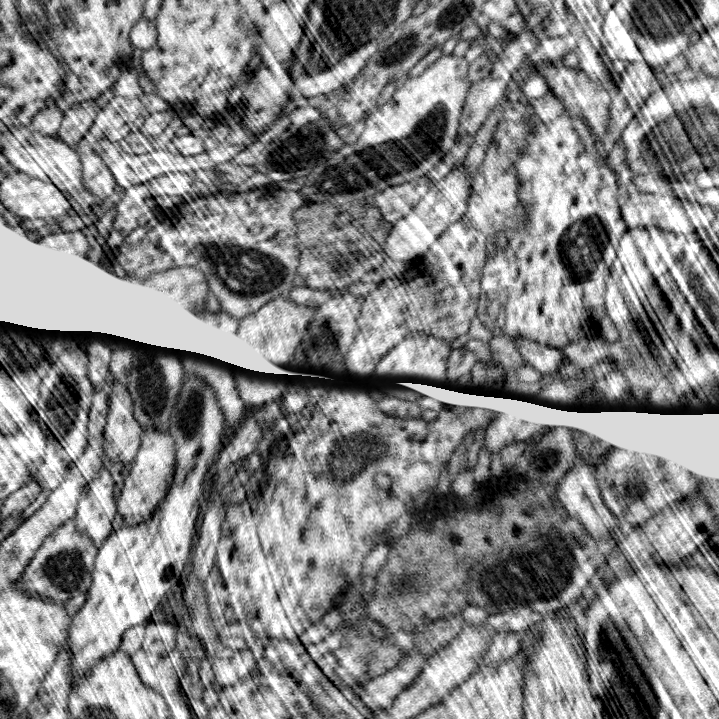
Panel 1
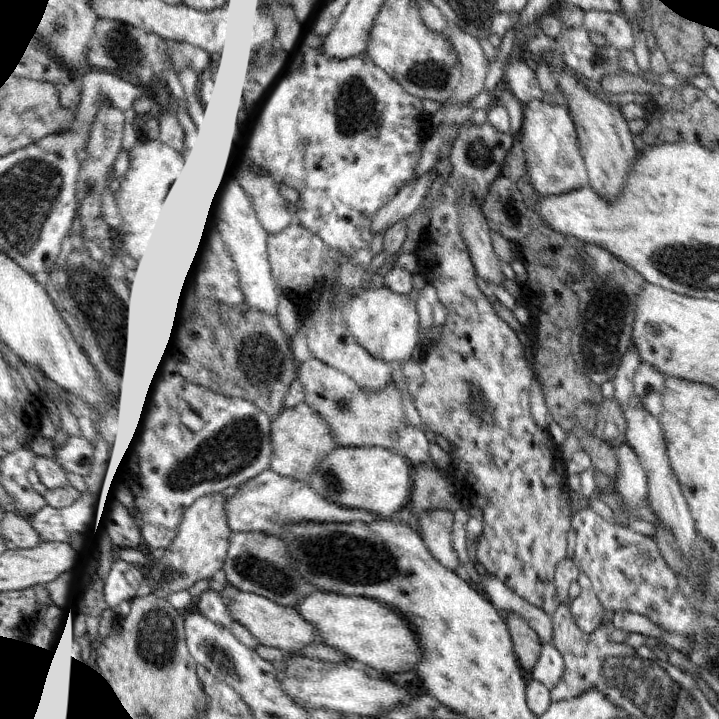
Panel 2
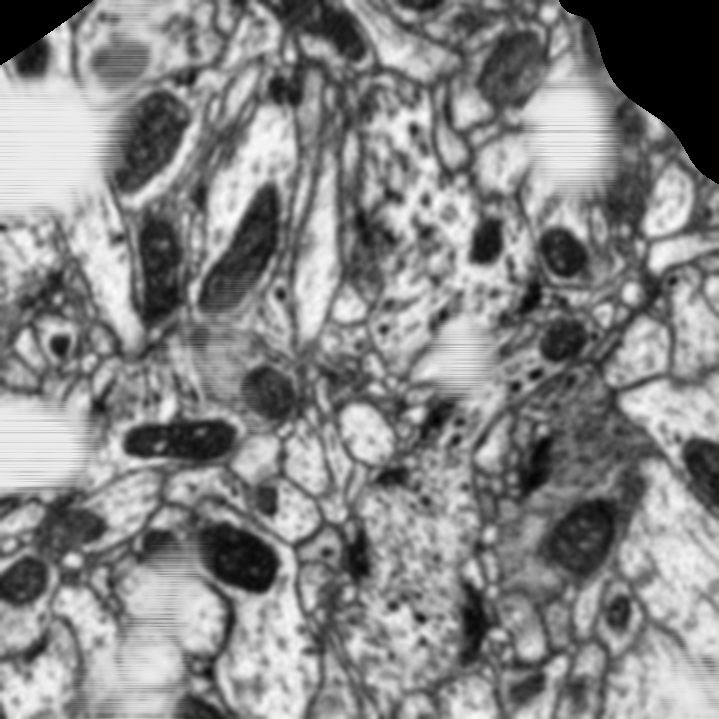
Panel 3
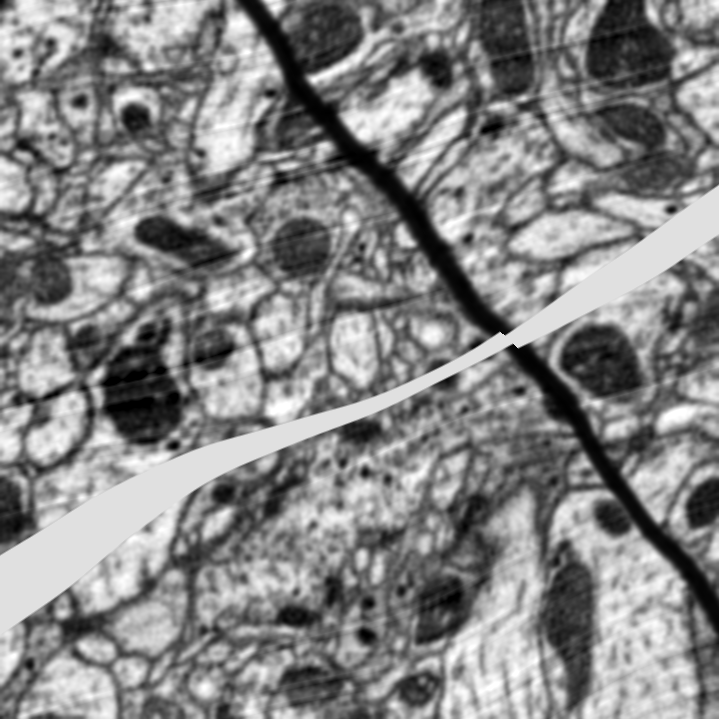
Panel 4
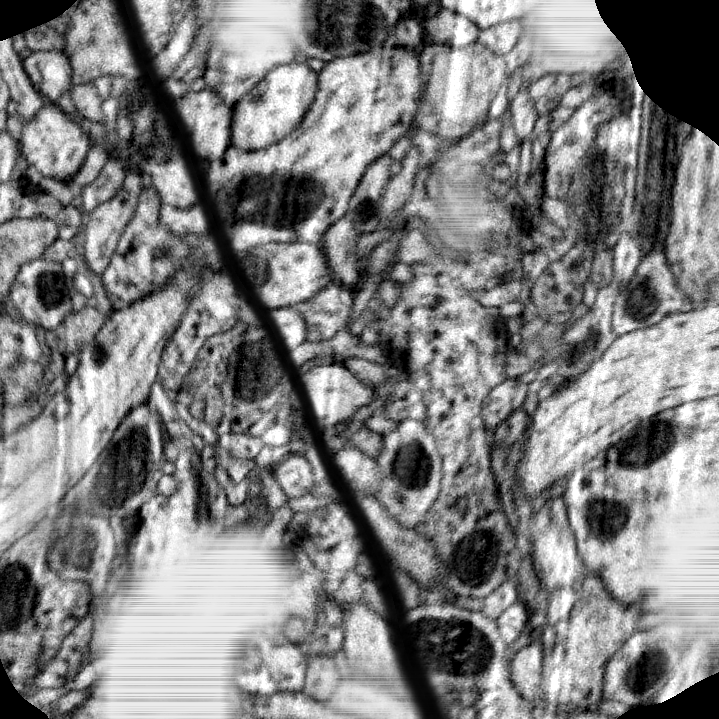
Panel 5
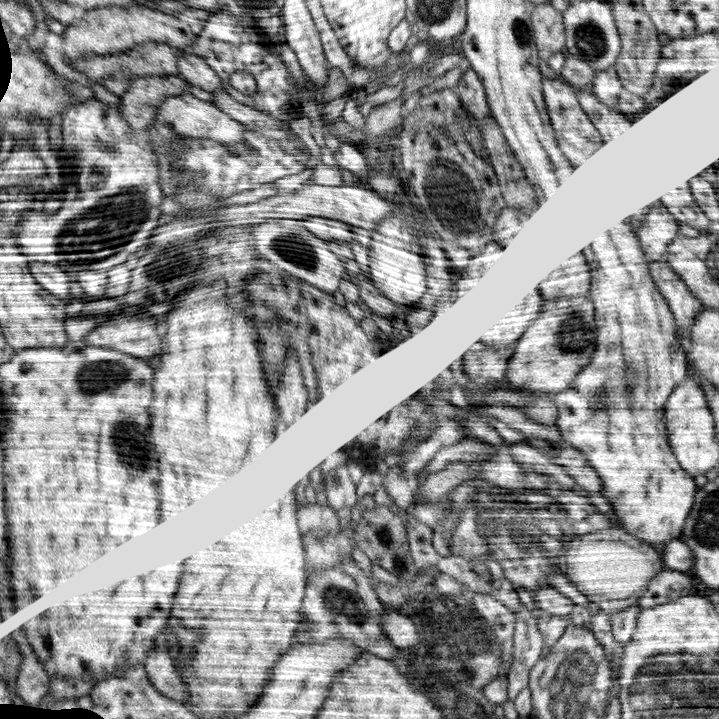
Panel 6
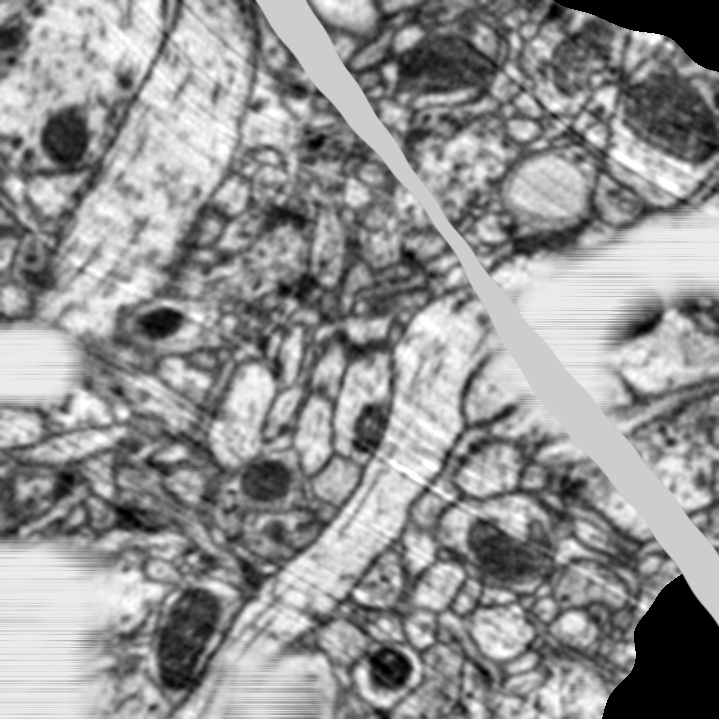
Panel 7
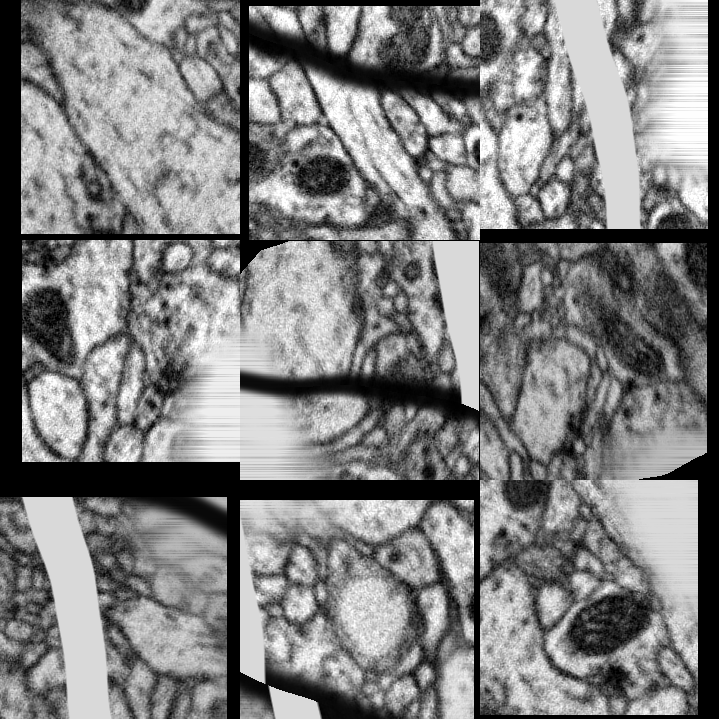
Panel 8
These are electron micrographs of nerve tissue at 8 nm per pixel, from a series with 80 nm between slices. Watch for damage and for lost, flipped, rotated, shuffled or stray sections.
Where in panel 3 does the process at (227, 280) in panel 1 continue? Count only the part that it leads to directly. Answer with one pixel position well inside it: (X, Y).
(144, 426)

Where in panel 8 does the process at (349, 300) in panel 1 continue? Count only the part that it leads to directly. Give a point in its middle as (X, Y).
(210, 572)

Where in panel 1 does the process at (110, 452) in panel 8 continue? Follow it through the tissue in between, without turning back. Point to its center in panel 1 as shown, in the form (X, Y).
(123, 439)

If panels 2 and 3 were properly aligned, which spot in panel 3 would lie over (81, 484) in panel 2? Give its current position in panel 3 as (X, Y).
(45, 367)

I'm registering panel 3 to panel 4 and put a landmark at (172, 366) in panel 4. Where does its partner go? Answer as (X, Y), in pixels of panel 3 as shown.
(243, 523)

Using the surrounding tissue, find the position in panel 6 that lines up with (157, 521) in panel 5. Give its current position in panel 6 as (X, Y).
(387, 6)

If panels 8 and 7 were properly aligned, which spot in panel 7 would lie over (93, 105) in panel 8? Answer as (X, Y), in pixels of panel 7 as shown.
(167, 94)

